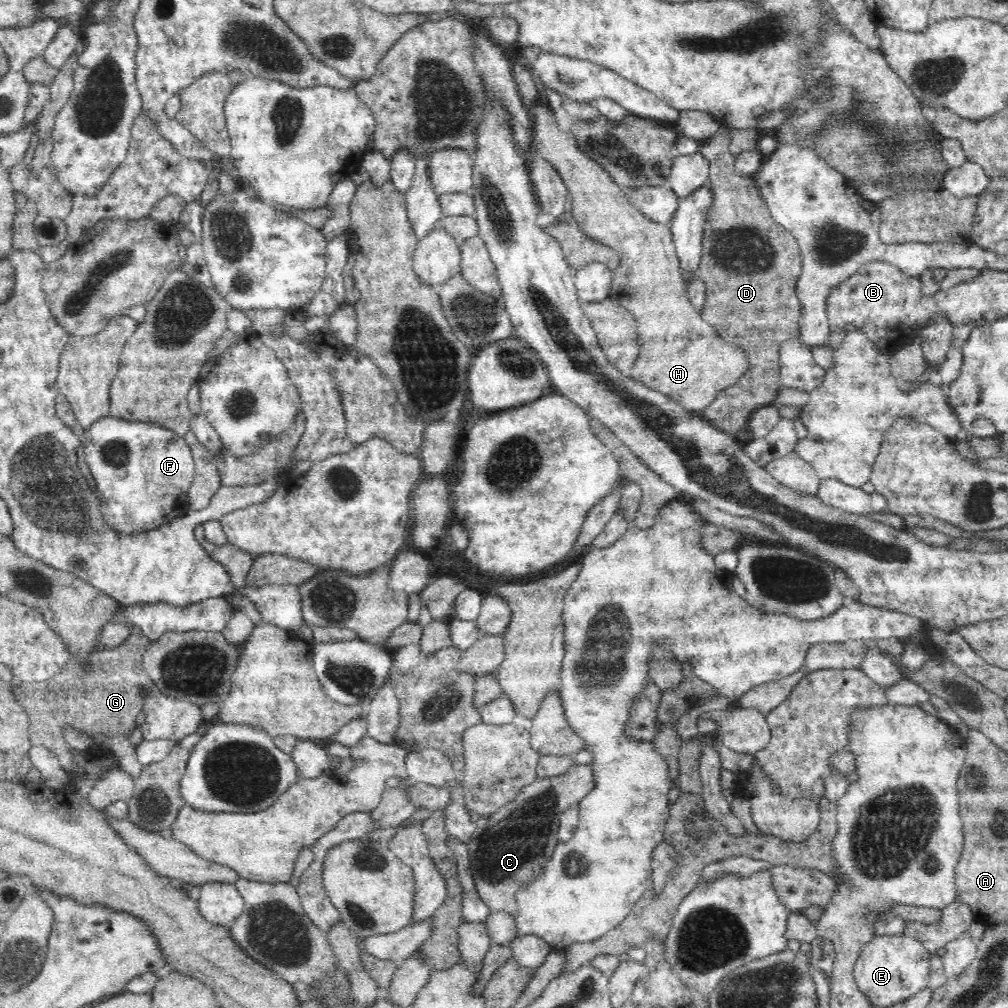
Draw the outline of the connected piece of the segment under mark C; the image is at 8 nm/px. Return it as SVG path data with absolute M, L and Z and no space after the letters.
M572 765L562 775L537 779L516 799L484 819L475 830L469 849L471 873L477 893L491 913L506 912L516 917L517 890L532 882L552 858L558 843L560 816L596 788L592 765Z

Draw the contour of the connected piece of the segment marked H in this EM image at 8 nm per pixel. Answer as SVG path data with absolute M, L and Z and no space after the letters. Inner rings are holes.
M538 101L528 104L533 119L534 152L547 160L563 178L569 190L569 209L574 223L586 236L604 246L610 246L620 254L620 266L614 270L610 298L616 298L636 318L640 354L632 368L632 378L677 402L686 412L700 414L708 408L718 394L726 387L732 386L750 368L744 352L738 346L732 346L720 340L710 324L706 324L687 295L687 284L682 277L680 261L675 251L671 228L666 224L652 222L644 216L625 195L623 188L594 159L578 147L570 131L562 132L555 111L550 106L542 106Z

